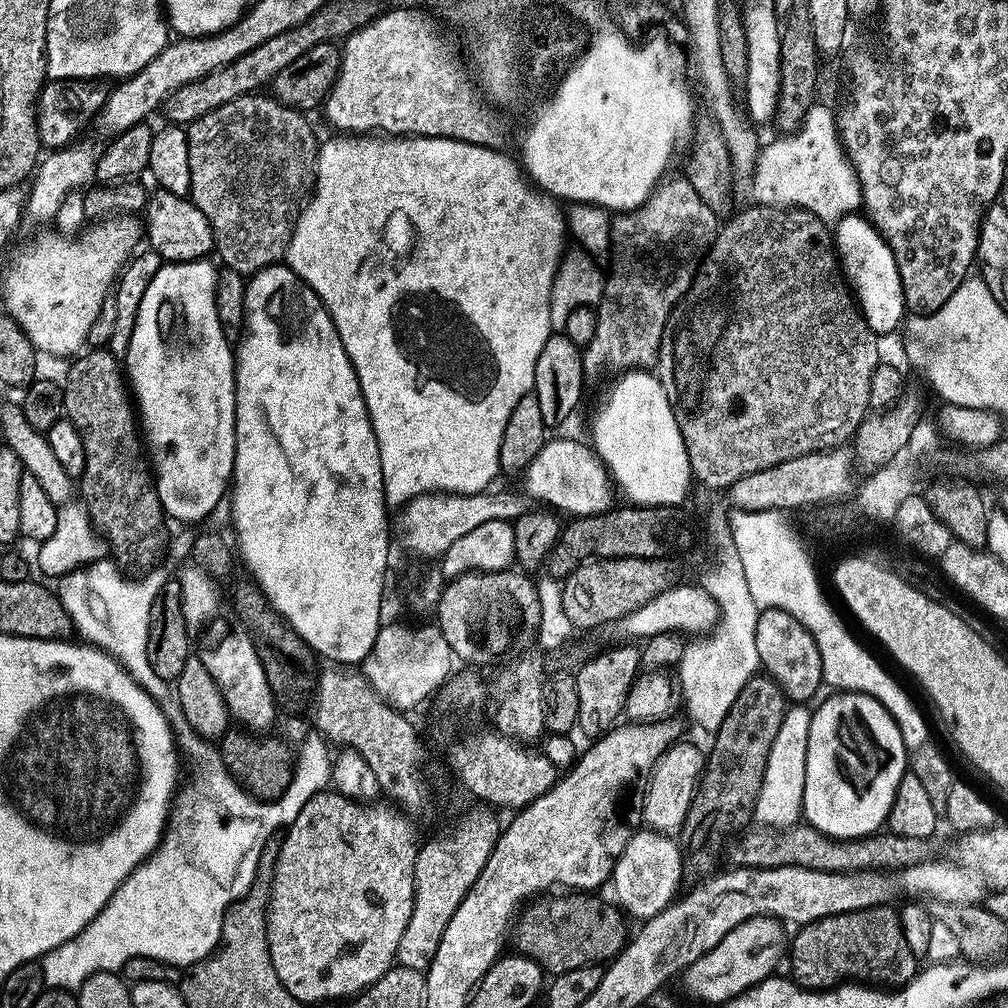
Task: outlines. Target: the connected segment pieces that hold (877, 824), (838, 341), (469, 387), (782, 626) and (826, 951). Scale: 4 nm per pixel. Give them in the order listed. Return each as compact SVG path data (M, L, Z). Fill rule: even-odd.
M837 691L828 694L811 713L809 749L806 750L805 796L803 819L822 834L835 840L858 839L879 833L885 827L898 782L910 768L910 749L902 742L902 734L894 718L865 692Z
M752 207L756 208L748 208L745 212L738 213L725 228L723 225L723 227L717 231L715 240L713 240L712 245L708 247L708 251L704 253L704 259L699 261L696 274L692 278L692 285L686 290L684 297L672 307L670 318L662 330L660 353L656 359L656 366L654 369L655 375L658 377L660 385L662 386L662 390L666 390L666 398L674 410L674 418L678 422L678 430L682 430L682 442L686 442L686 454L690 458L693 477L695 477L699 483L701 480L708 488L722 488L722 490L728 490L734 482L738 482L738 478L746 478L746 474L754 474L758 470L766 470L770 466L778 466L778 462L786 462L790 458L798 458L802 454L823 452L829 448L838 448L845 442L851 441L853 437L855 437L856 429L859 428L860 423L864 421L864 417L869 415L870 407L868 399L870 398L870 378L871 375L874 374L877 364L882 360L882 355L880 355L880 344L876 341L879 340L877 333L870 330L870 326L866 322L863 312L860 311L860 305L854 295L853 289L850 287L844 275L844 269L840 267L840 258L836 254L834 236L830 231L829 225L825 223L825 221L818 219L813 212L807 212L804 208Z
M340 134L337 140L328 140L319 145L316 160L316 178L314 191L307 201L306 207L299 213L296 228L293 230L292 241L289 242L286 263L316 291L316 296L326 306L334 326L338 330L338 338L342 338L342 346L346 346L346 354L356 371L356 377L362 390L362 398L366 402L366 410L370 414L370 422L374 430L374 438L378 438L378 454L382 462L382 478L384 479L384 499L389 505L401 506L415 496L424 492L456 493L458 495L474 495L483 493L488 484L500 472L500 447L502 446L502 430L506 430L506 418L510 418L510 410L518 404L523 396L529 395L534 389L534 366L538 362L538 354L542 354L542 346L546 346L548 337L553 335L550 318L551 286L555 274L559 270L561 257L566 252L566 216L555 199L537 190L530 183L521 165L515 159L503 156L492 146L471 144L461 140L451 140L441 136L389 136L387 134Z
M781 608L763 609L755 631L755 645L758 646L760 667L772 681L783 690L785 697L792 702L808 702L812 695L824 684L822 674L822 654L818 654L818 642L790 614Z
M892 906L834 914L797 927L795 932L796 937L790 940L790 976L805 990L827 990L845 982L880 982L876 980L885 980L888 986L903 986L918 971L918 958L902 938L900 914Z

